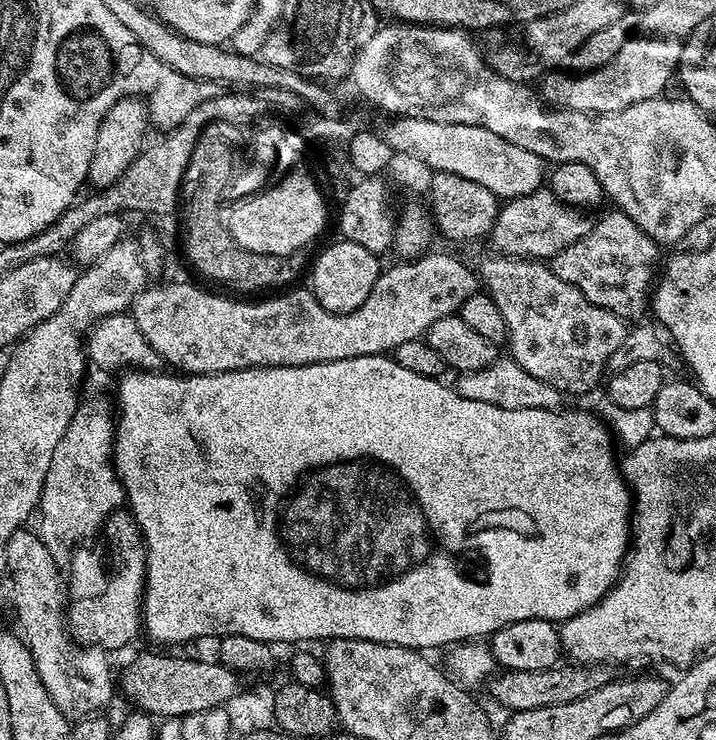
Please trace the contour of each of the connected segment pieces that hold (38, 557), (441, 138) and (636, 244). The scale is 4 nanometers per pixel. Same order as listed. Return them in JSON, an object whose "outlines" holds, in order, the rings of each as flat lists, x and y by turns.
{"outlines":[[[27,527,19,528,10,536,9,545,6,546,6,576,10,578,10,600,14,608,13,631,21,642,31,652,38,674,46,692,50,694,54,706,58,707,70,722,80,720,82,717,97,715,104,710,114,692,114,676,110,670,107,651,103,648,90,647,77,644,66,627,66,605,68,601,66,584,63,575,58,572,58,562,50,554,50,550,41,542,39,535,29,531]],[[413,116,389,119,380,128,381,136,395,152,414,154,437,172,458,174,486,187,497,199,509,200,522,194,534,193,542,180,544,161,512,142,493,134,485,127,462,126,460,123,438,123]],[[619,210,611,211,600,221,597,219,578,242,553,256,550,266,562,282,570,282,570,286,582,290,594,306,612,311,625,322,640,322,650,312,661,249,628,215]]]}

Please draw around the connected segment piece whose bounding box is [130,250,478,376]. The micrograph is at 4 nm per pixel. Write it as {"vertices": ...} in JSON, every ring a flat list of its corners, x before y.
{"vertices":[[433,250,425,251,424,255,415,258,405,259,404,264,396,264,393,268,385,267,381,271,380,277,374,282,374,290,370,290,370,294,366,298,366,302,362,302,362,306,358,306,352,312,328,312,318,303,315,294,307,287,300,288,297,292,288,292,285,296,276,296,273,300,260,300,257,304,247,304,247,299,244,298,229,298,227,295,215,296,212,292,207,292,204,288,195,288,192,284,156,284,146,286,134,298,130,309,130,315,134,318,134,322,138,322,138,330,142,330,142,334,146,338,146,342,150,342,150,346,154,346,154,350,160,355,161,361,165,365,173,364,173,369,179,370,184,374,193,376,209,376,210,374,218,374,219,372,233,372,234,370,246,370,247,368,281,368,282,366,310,366,311,364,325,364,326,362,338,362,346,358,358,358,359,356,383,356,385,354,395,353,398,346,402,346,402,342,410,342,411,340,423,337,427,333,430,326,434,326,434,322,438,322,438,318,446,318,447,316,457,315,458,309,466,302,466,298,470,298,478,290,478,276,475,271,472,272,459,260,456,256,451,256,448,252,432,252]]}

